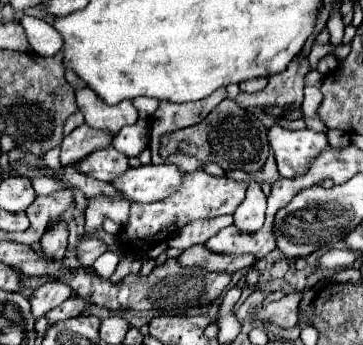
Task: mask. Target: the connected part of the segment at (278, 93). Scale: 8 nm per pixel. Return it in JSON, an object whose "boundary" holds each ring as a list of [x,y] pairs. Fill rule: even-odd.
{"boundary":[[[297,56],[285,72],[275,74],[269,78],[269,84],[263,92],[257,94],[239,94],[235,102],[239,106],[279,106],[283,110],[301,110],[303,104],[303,88],[305,88],[305,74],[309,72],[307,58]]]}

